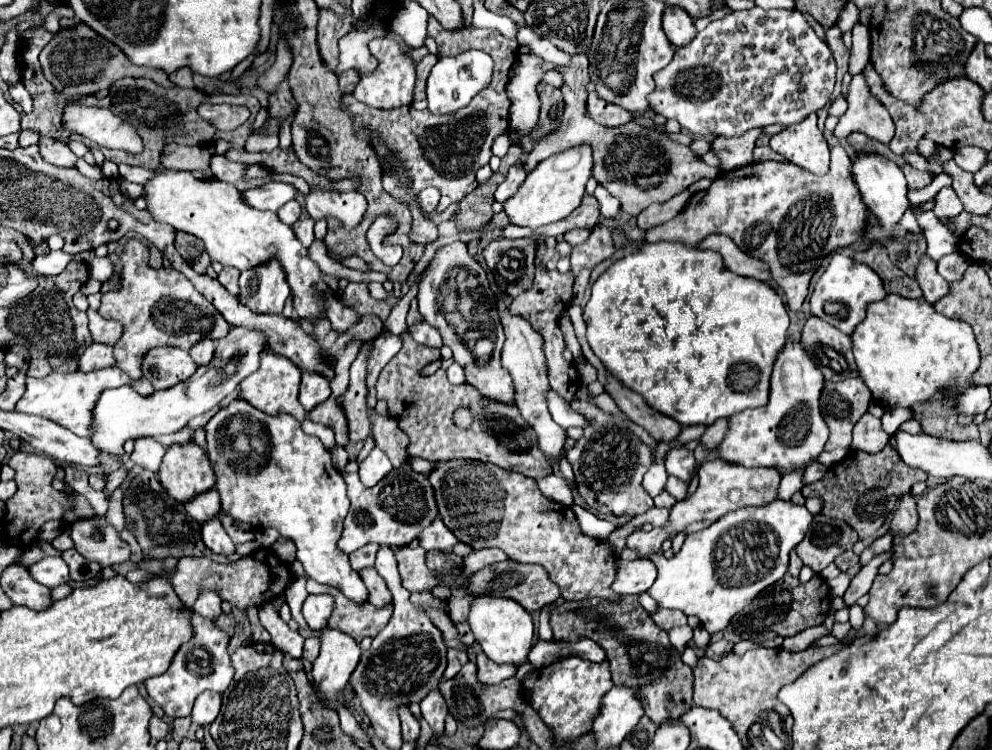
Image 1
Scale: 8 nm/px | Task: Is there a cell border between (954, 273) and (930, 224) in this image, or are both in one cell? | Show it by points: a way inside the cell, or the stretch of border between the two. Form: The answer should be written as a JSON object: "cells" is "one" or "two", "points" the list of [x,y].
{"cells":"two","points":[[936,262],[939,262],[939,259],[941,259],[941,257],[951,254],[952,252],[955,252],[959,249]]}

